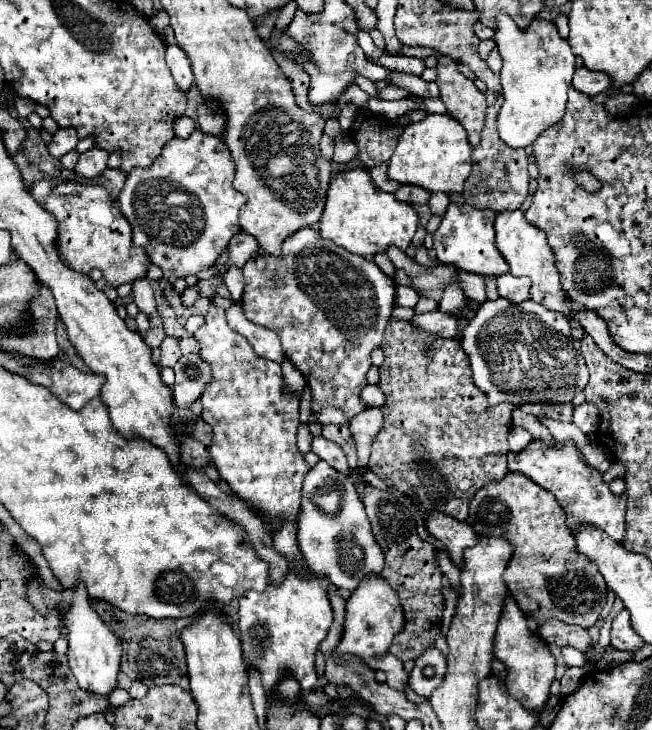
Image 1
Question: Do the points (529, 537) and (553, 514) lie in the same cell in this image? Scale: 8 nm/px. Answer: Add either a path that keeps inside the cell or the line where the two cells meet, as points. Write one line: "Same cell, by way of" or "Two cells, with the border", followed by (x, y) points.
Same cell, by way of (546, 530)

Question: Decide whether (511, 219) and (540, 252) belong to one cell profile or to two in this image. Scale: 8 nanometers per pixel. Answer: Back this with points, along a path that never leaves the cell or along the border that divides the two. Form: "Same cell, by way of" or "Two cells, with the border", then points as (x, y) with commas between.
Same cell, by way of (526, 240)

